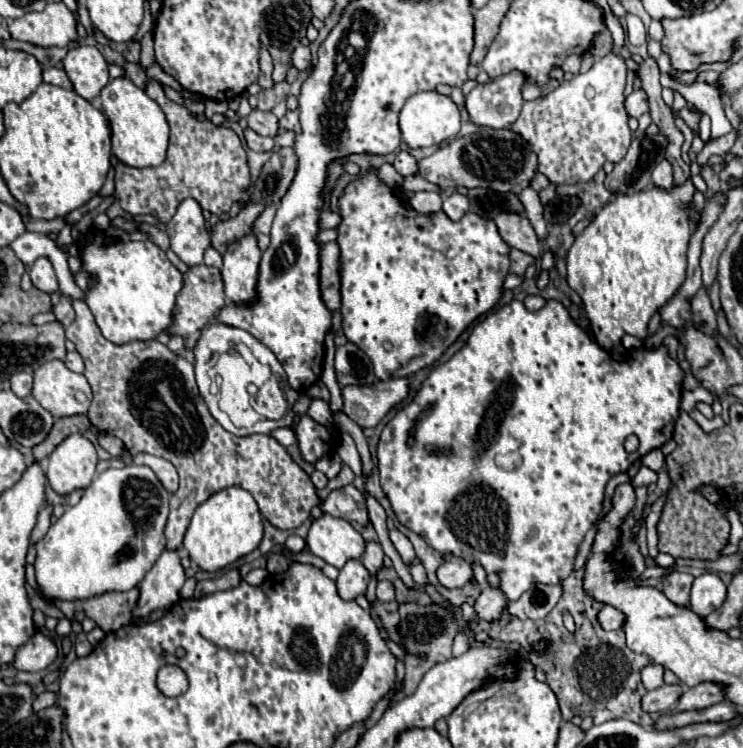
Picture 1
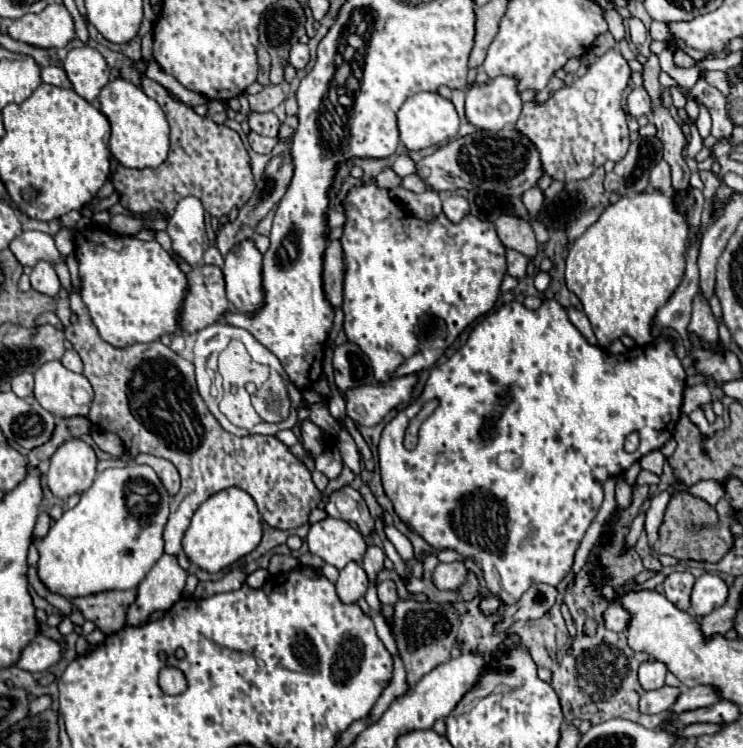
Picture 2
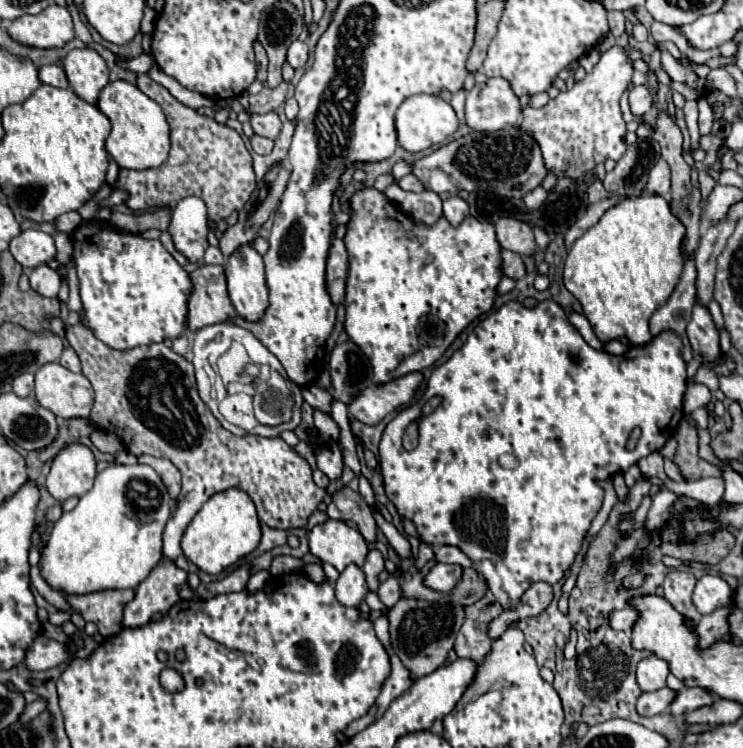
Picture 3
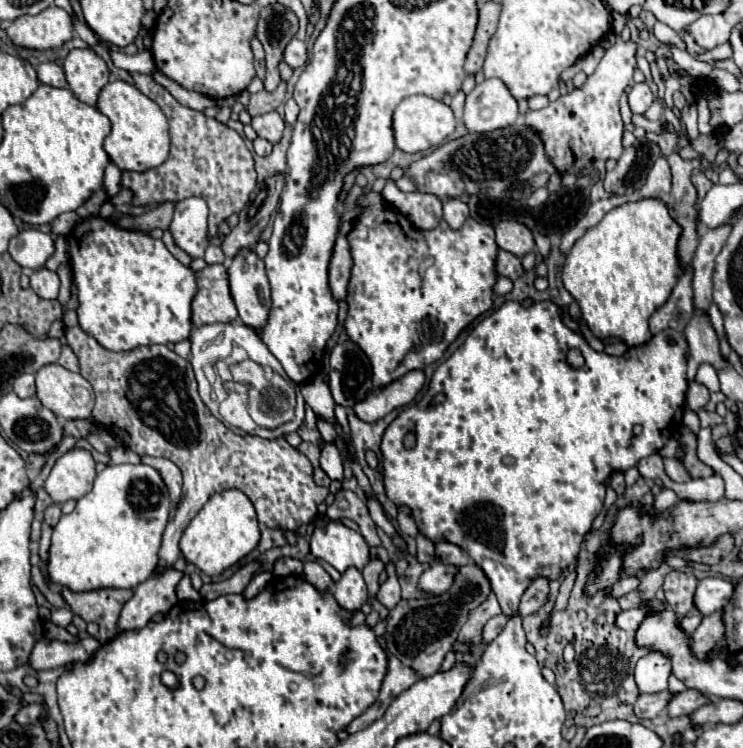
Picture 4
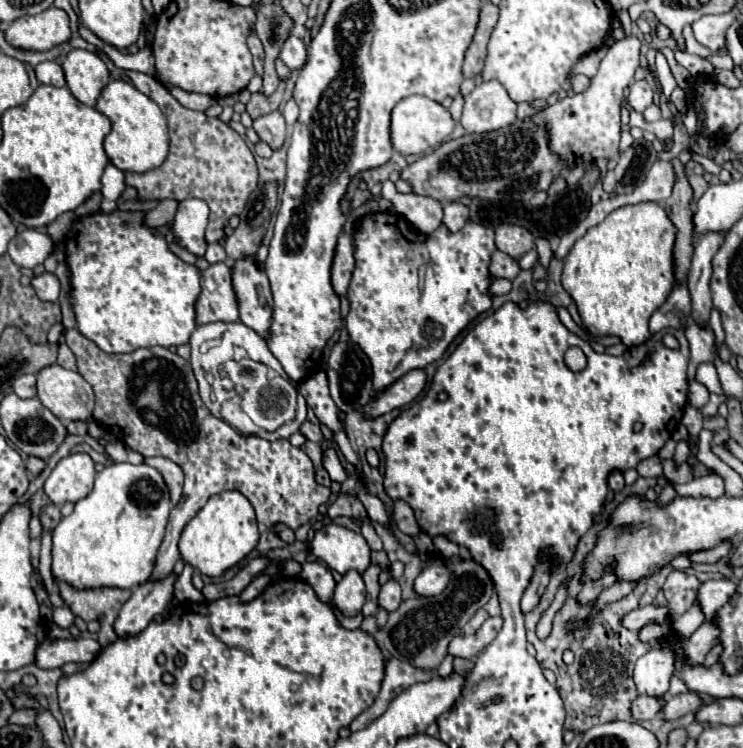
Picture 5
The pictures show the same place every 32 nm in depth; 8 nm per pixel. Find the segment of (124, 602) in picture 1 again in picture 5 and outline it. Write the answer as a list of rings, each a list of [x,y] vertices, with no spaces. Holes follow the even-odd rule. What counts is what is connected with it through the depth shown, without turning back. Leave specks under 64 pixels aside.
[[[58,582],[58,586],[60,586],[60,596],[64,598],[66,606],[74,612],[74,616],[80,616],[86,622],[90,620],[100,622],[100,634],[98,634],[100,646],[106,646],[112,640],[116,640],[114,622],[118,618],[122,604],[128,600],[130,590],[120,590],[120,588],[74,590],[64,582]]]

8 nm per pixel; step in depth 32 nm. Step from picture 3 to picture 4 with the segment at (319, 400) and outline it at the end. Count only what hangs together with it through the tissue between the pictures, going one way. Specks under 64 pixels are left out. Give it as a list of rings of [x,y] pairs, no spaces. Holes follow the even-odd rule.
[[[316,376],[316,380],[302,384],[300,386],[302,396],[306,400],[306,404],[322,418],[334,422],[334,400],[330,394],[330,388],[324,384],[322,376]]]

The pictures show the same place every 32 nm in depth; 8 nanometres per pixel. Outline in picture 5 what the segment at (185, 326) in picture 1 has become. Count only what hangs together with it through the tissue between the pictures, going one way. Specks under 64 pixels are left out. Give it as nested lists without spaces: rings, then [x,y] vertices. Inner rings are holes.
[[[220,262],[202,270],[200,294],[196,298],[196,324],[236,322],[236,294],[232,292],[232,270]]]

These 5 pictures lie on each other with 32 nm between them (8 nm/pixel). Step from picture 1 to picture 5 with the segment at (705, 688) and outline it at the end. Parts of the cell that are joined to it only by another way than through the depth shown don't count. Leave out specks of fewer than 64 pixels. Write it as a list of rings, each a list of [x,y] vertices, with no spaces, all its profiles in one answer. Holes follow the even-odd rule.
[[[684,692],[684,694],[678,694],[678,696],[672,696],[666,700],[662,712],[664,712],[664,718],[666,720],[676,720],[688,712],[696,712],[700,706],[702,706],[702,698],[696,694],[696,692]]]

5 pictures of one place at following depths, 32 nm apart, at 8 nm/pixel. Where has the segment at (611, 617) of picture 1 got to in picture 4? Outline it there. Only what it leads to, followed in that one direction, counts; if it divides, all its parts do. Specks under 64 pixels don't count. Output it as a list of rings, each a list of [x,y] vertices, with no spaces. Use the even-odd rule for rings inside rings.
[[[634,608],[634,610],[622,610],[616,614],[616,620],[614,624],[626,632],[634,632],[640,624],[640,620],[644,620],[644,616],[648,614],[648,610],[640,610],[640,608]]]

